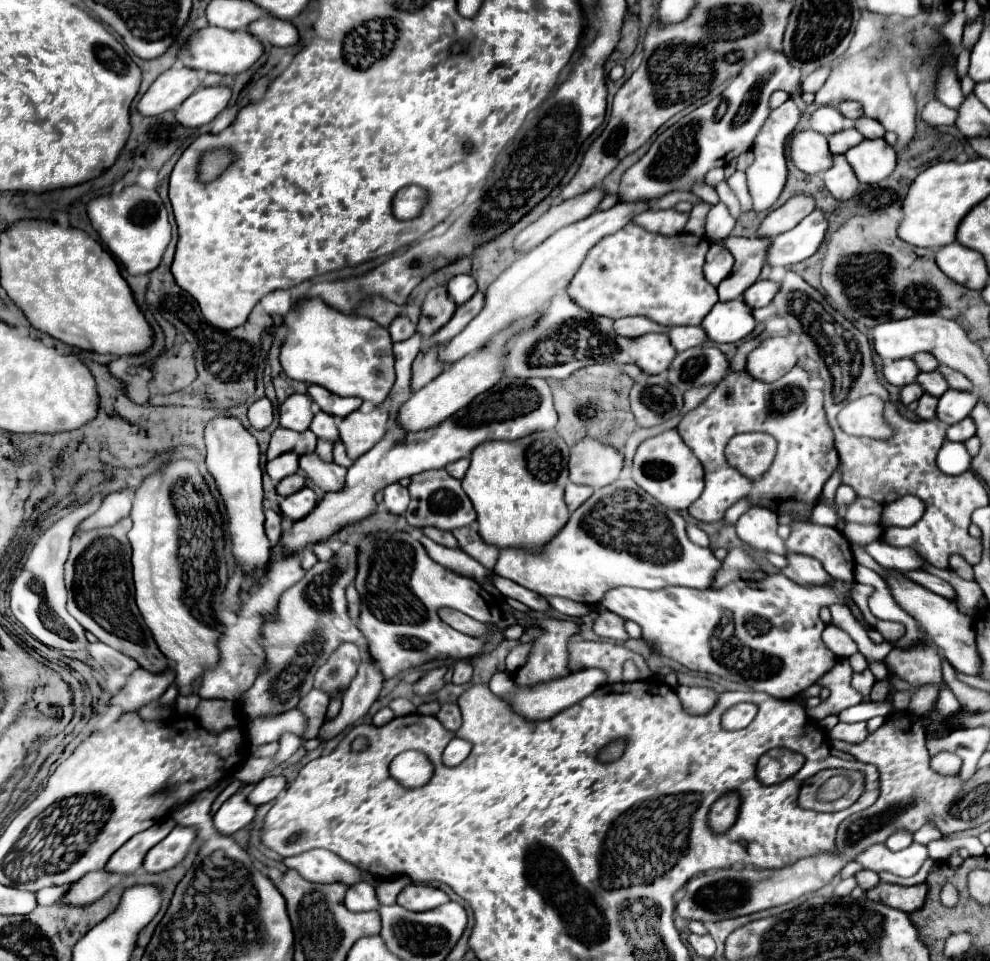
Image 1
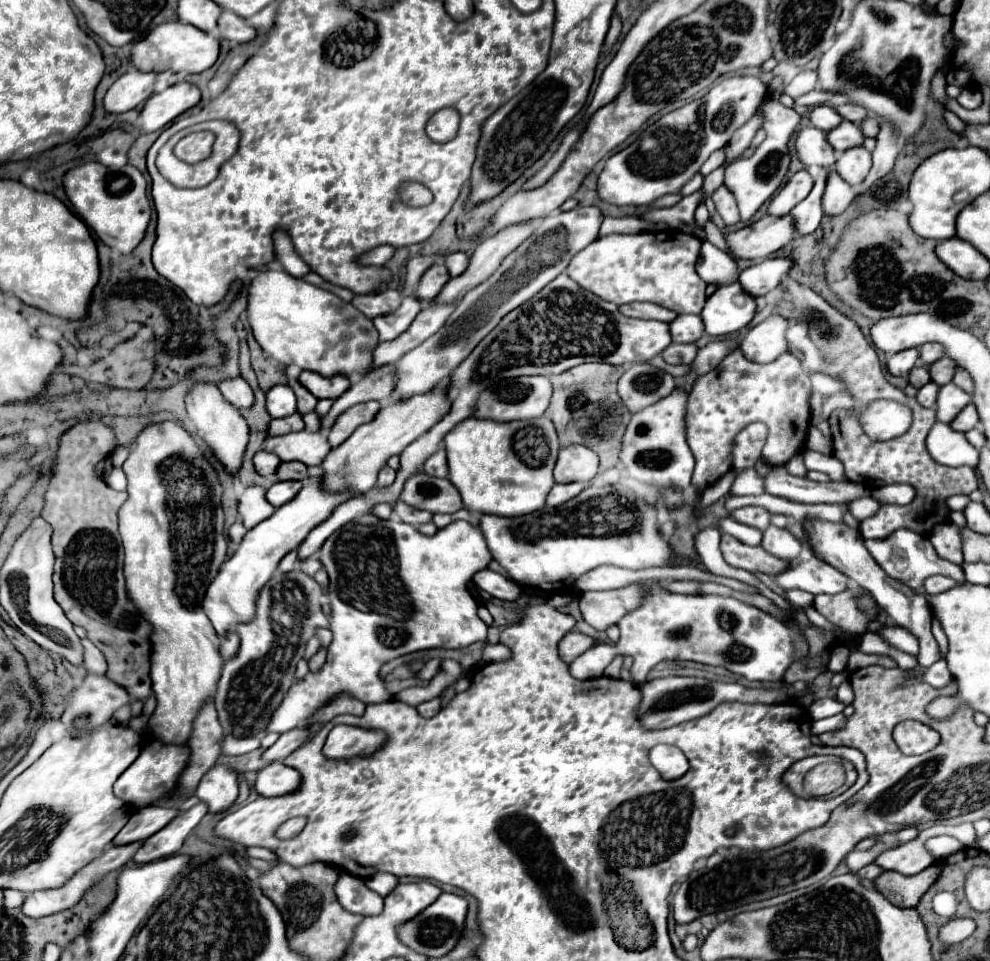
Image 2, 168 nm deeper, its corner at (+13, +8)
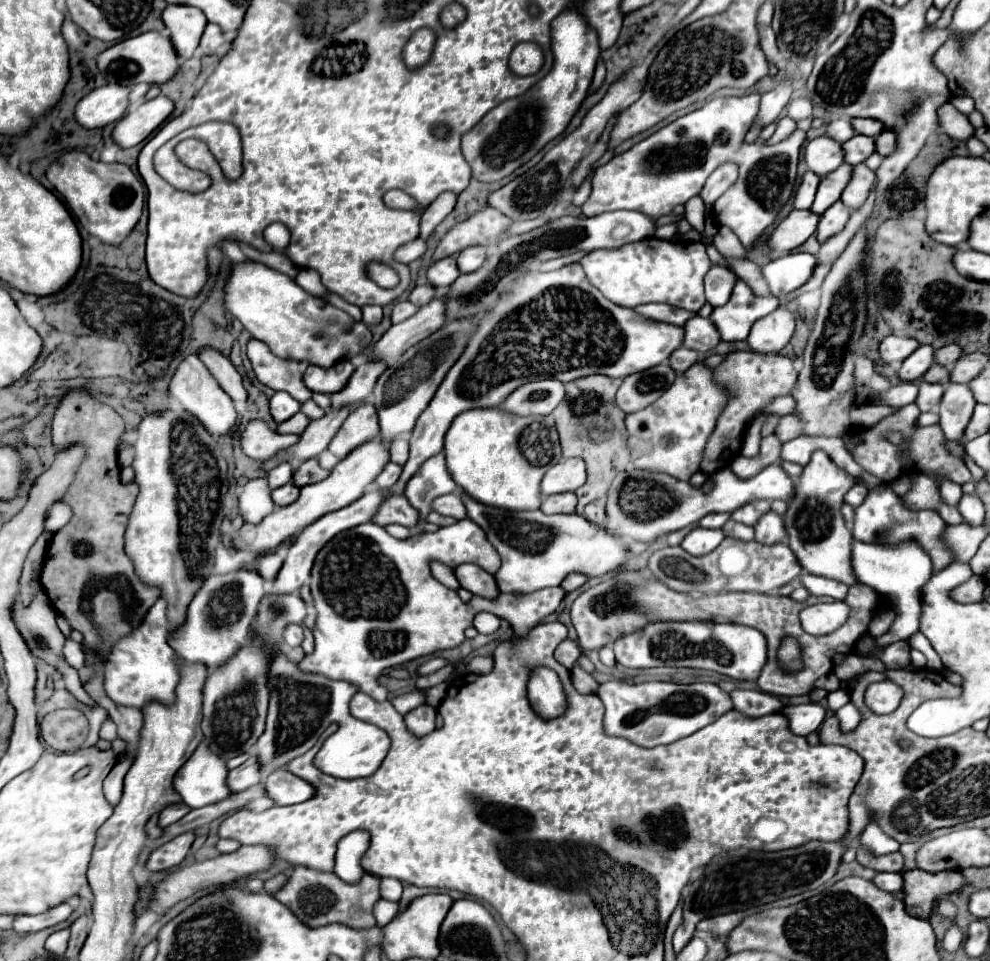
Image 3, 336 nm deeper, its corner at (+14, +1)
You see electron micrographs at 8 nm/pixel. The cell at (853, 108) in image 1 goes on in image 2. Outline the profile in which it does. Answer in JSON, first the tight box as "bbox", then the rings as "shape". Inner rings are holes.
{"bbox":[838,104,868,124],"shape":[[[842,104],[842,106],[838,108],[838,114],[840,114],[844,120],[850,120],[850,122],[858,124],[858,122],[862,122],[862,120],[868,116],[868,110],[862,108],[862,106],[858,106],[858,104]]]}

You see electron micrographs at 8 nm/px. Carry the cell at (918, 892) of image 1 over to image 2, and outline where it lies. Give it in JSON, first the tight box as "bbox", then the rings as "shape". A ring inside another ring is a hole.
{"bbox":[876,864,940,908],"shape":[[[932,864],[914,876],[904,876],[900,872],[884,872],[876,880],[876,886],[892,904],[900,908],[914,908],[920,902],[922,894],[938,880],[938,866],[940,864]]]}

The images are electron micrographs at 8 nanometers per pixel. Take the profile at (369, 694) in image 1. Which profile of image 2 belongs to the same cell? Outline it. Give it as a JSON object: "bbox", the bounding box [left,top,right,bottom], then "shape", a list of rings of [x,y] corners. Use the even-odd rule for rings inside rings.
{"bbox":[262,728,310,764],"shape":[[[294,728],[290,732],[280,734],[280,738],[262,752],[262,760],[266,760],[266,764],[270,762],[282,762],[290,752],[294,752],[306,738],[310,736],[308,728]]]}

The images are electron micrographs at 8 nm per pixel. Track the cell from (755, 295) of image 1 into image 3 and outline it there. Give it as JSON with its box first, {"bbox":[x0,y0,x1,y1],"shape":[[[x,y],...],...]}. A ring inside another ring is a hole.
{"bbox":[761,253,815,297],"shape":[[[787,253],[769,261],[761,273],[769,285],[771,295],[781,297],[801,287],[815,269],[815,257],[809,253]]]}

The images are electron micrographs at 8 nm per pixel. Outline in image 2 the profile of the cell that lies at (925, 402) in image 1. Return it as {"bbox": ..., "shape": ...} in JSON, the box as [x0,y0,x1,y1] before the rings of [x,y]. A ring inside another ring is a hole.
{"bbox":[918,382,940,408],"shape":[[[928,382],[926,386],[922,386],[920,390],[918,390],[918,402],[922,404],[922,406],[926,406],[926,408],[936,408],[936,398],[938,398],[938,390],[940,390],[940,386],[936,384],[936,382]]]}

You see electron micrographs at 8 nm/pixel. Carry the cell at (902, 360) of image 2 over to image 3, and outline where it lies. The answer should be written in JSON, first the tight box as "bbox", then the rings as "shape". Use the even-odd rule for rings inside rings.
{"bbox":[897,345,933,381],"shape":[[[919,345],[917,351],[913,351],[899,367],[897,375],[901,381],[917,381],[925,375],[925,371],[933,365],[933,347],[931,345]]]}

